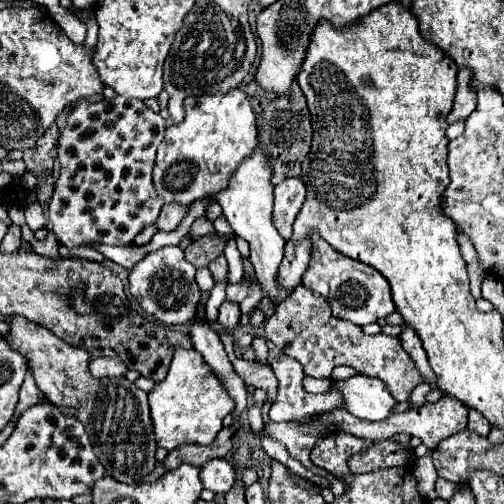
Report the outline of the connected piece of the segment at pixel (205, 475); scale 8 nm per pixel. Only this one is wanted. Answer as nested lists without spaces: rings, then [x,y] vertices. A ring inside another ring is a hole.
[[[211,459],[201,467],[203,487],[213,493],[227,493],[235,481],[235,473],[229,461]]]

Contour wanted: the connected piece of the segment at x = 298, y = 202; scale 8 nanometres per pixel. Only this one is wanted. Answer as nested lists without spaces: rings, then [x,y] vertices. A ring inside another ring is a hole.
[[[291,177],[275,185],[275,207],[273,207],[273,225],[285,241],[293,235],[293,221],[305,201],[305,185],[299,177]]]

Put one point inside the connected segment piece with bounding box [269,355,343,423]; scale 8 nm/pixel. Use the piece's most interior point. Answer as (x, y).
(293, 403)

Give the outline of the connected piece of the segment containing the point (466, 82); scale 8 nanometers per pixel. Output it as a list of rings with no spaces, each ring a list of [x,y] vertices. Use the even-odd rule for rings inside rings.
[[[469,67],[459,69],[459,81],[457,81],[457,93],[455,93],[455,105],[449,113],[449,123],[457,119],[465,119],[475,109],[475,89],[473,89],[473,73]]]

